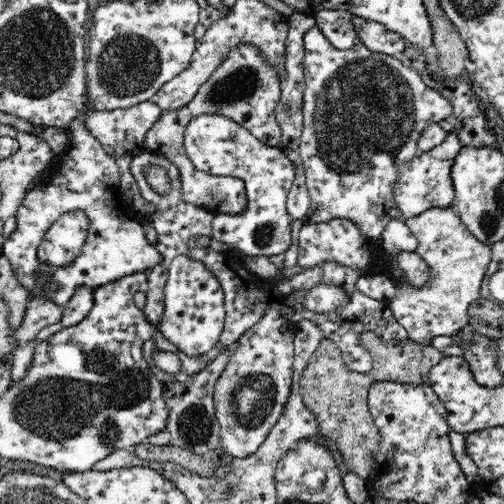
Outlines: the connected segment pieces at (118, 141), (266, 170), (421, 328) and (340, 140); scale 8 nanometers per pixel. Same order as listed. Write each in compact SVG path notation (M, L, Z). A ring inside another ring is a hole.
M148 101L140 102L140 104L129 106L128 108L111 111L88 109L82 118L85 121L85 127L89 130L89 133L100 142L102 148L111 157L114 157L114 160L117 162L121 174L119 180L121 182L120 188L125 196L131 199L131 208L135 212L140 212L148 216L148 222L151 222L151 216L156 212L156 207L142 198L140 189L136 184L136 180L132 177L129 168L134 158L140 155L141 152L148 151L148 148L145 147L145 134L151 129L151 126L156 120L160 118L162 111L158 105Z
M200 114L194 120L190 120L184 132L184 148L188 158L193 162L196 170L202 170L208 174L224 175L240 178L246 188L246 210L238 214L217 214L212 223L212 237L229 244L248 256L276 256L288 250L292 244L290 226L295 218L286 211L286 195L294 180L295 164L284 154L280 147L269 147L260 142L237 122L220 116L219 114Z
M436 207L417 214L415 217L404 219L406 226L418 239L418 253L430 267L430 280L426 286L407 286L405 282L397 283L396 296L389 302L396 321L408 332L409 340L418 344L430 346L432 338L438 336L454 336L458 330L469 324L469 309L481 298L481 286L491 261L491 245L480 242L467 229L462 219L454 213L452 207Z
M314 25L310 30L304 33L304 62L303 71L305 76L305 91L303 93L303 129L301 132L301 139L299 143L299 152L302 158L302 164L306 176L307 189L311 196L311 205L305 217L301 220L304 225L316 224L318 222L328 222L333 218L346 218L358 225L358 229L362 231L362 234L366 237L370 237L373 240L379 239L380 234L384 230L384 226L388 224L392 217L403 220L400 209L396 206L394 201L394 184L398 180L397 170L398 165L406 161L409 161L412 157L418 154L417 142L420 135L427 129L428 126L434 123L438 123L445 118L452 115L453 108L448 99L440 95L438 91L428 87L423 81L420 75L411 67L404 67L402 63L391 56L382 54L380 52L374 52L368 49L363 44L356 44L348 50L338 50L332 46L332 43L320 32L320 28Z

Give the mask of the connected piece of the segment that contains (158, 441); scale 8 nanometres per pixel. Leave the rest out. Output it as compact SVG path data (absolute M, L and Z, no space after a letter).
M233 346L224 349L204 370L190 376L186 382L171 381L164 384L164 400L168 407L168 420L163 432L148 436L147 443L153 446L176 446L194 454L208 456L221 445L221 426L215 417L213 392L216 381L224 373Z

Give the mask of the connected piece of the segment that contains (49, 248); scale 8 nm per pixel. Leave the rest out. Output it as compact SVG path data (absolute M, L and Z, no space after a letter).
M83 210L64 213L45 232L37 250L40 264L66 266L74 262L87 239L89 220Z

